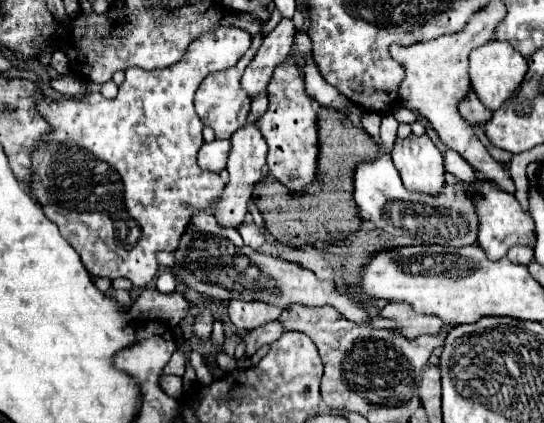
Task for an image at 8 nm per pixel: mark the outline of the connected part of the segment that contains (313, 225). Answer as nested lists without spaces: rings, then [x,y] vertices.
[[[322,106],[318,112],[318,148],[320,172],[306,188],[308,192],[290,192],[270,174],[254,184],[252,200],[264,218],[266,230],[276,236],[278,242],[292,248],[314,244],[314,240],[334,242],[340,234],[350,234],[360,226],[358,210],[352,200],[352,172],[360,160],[376,158],[378,146],[370,134],[356,126],[346,114]]]

